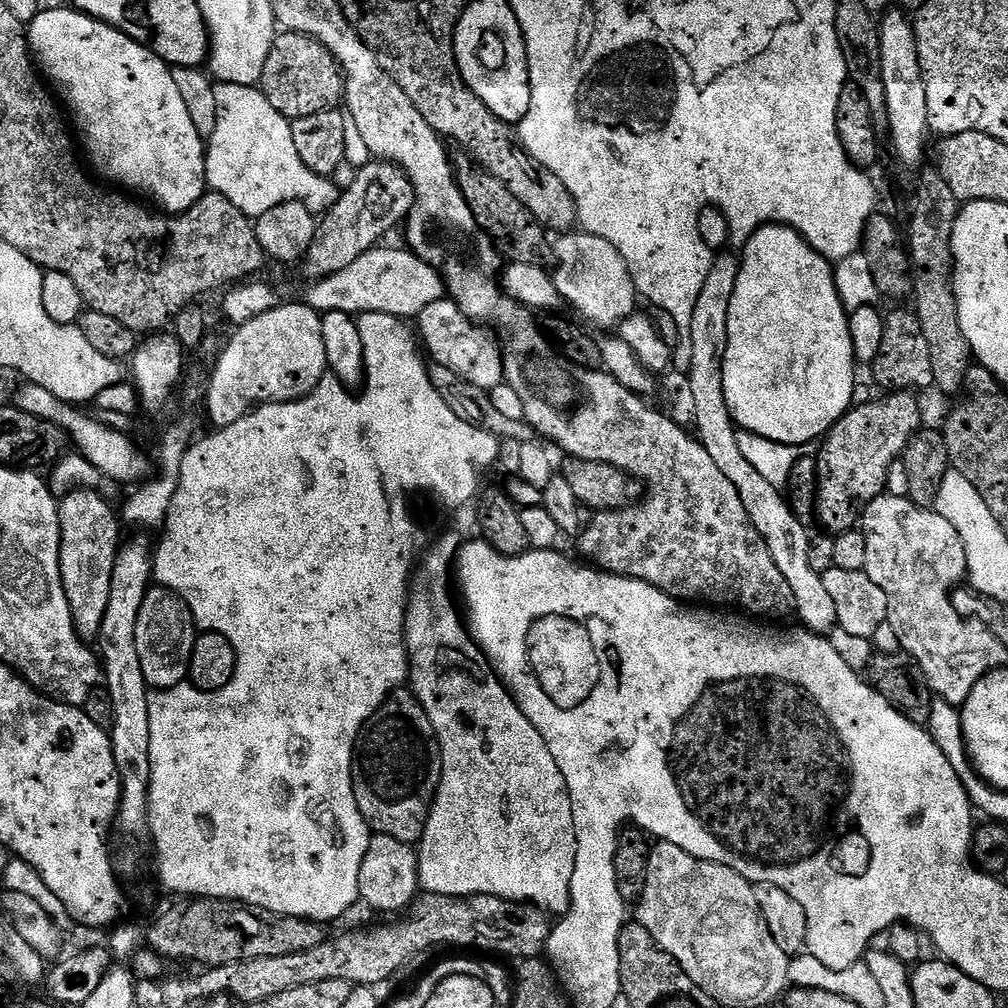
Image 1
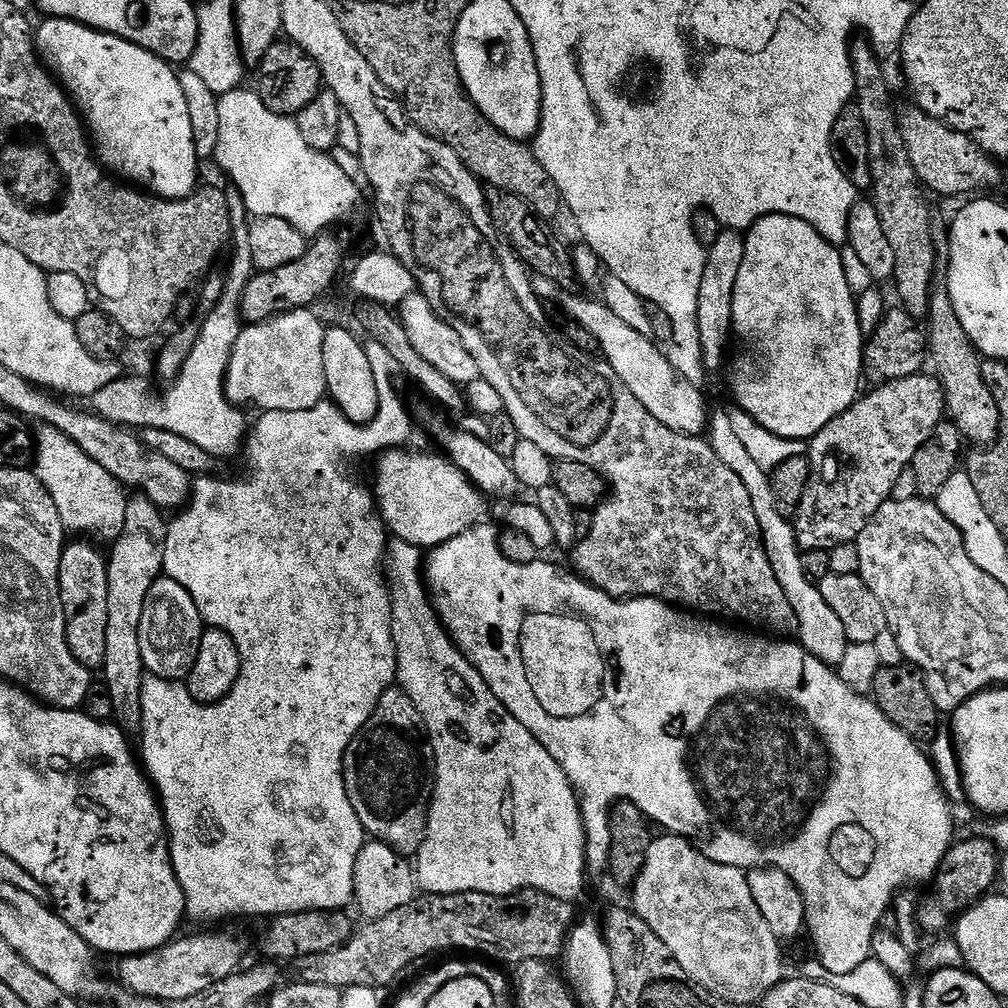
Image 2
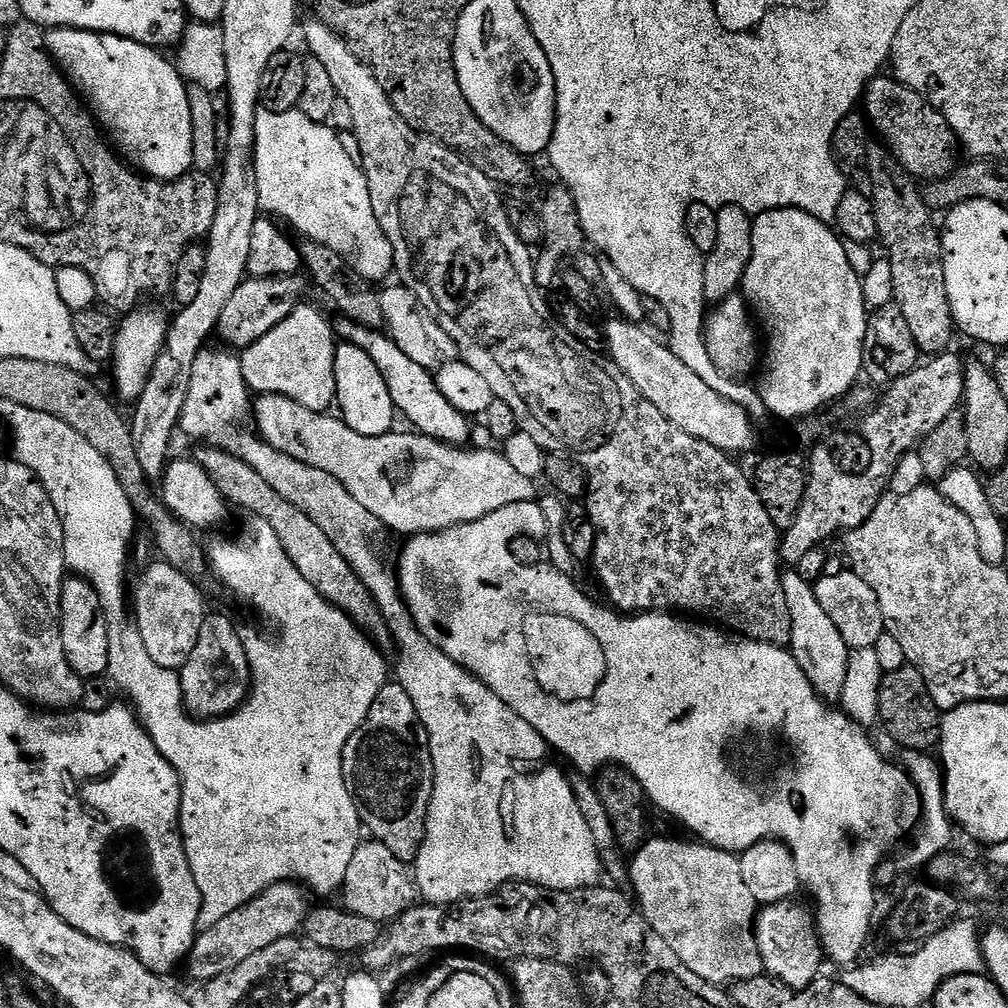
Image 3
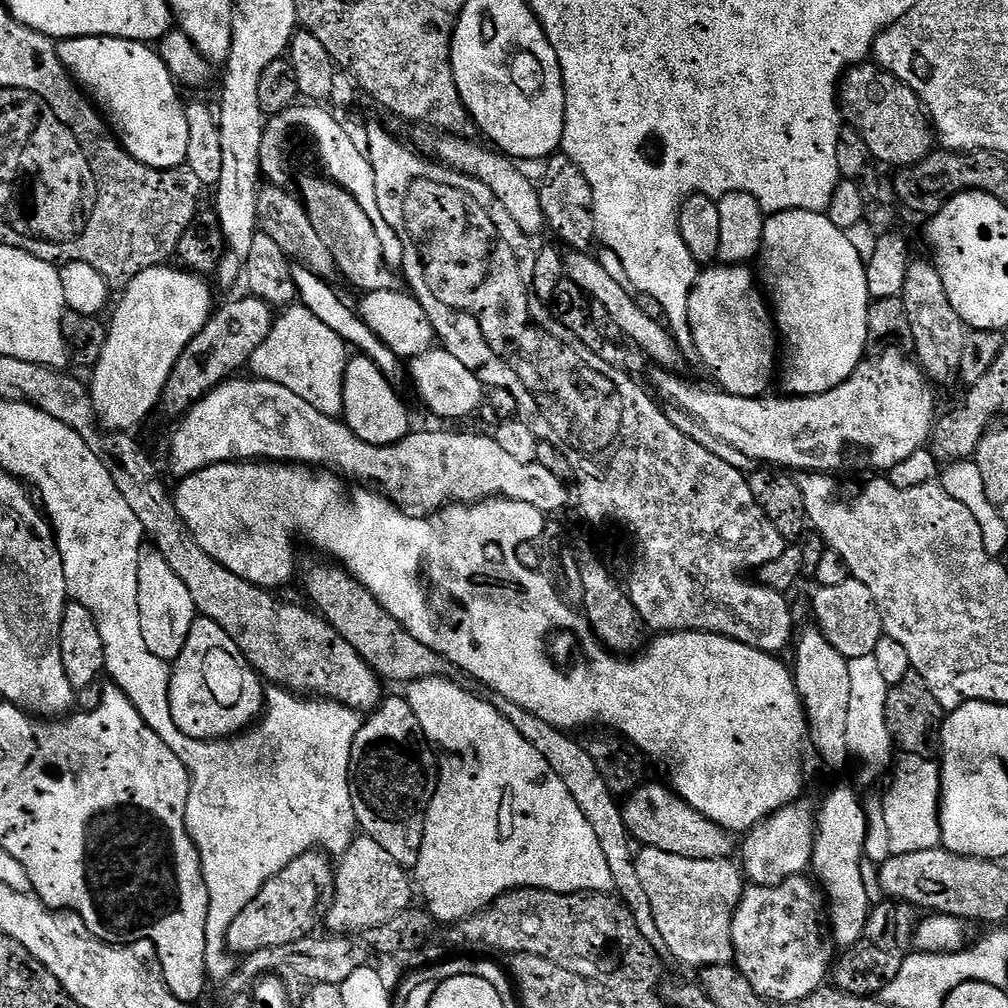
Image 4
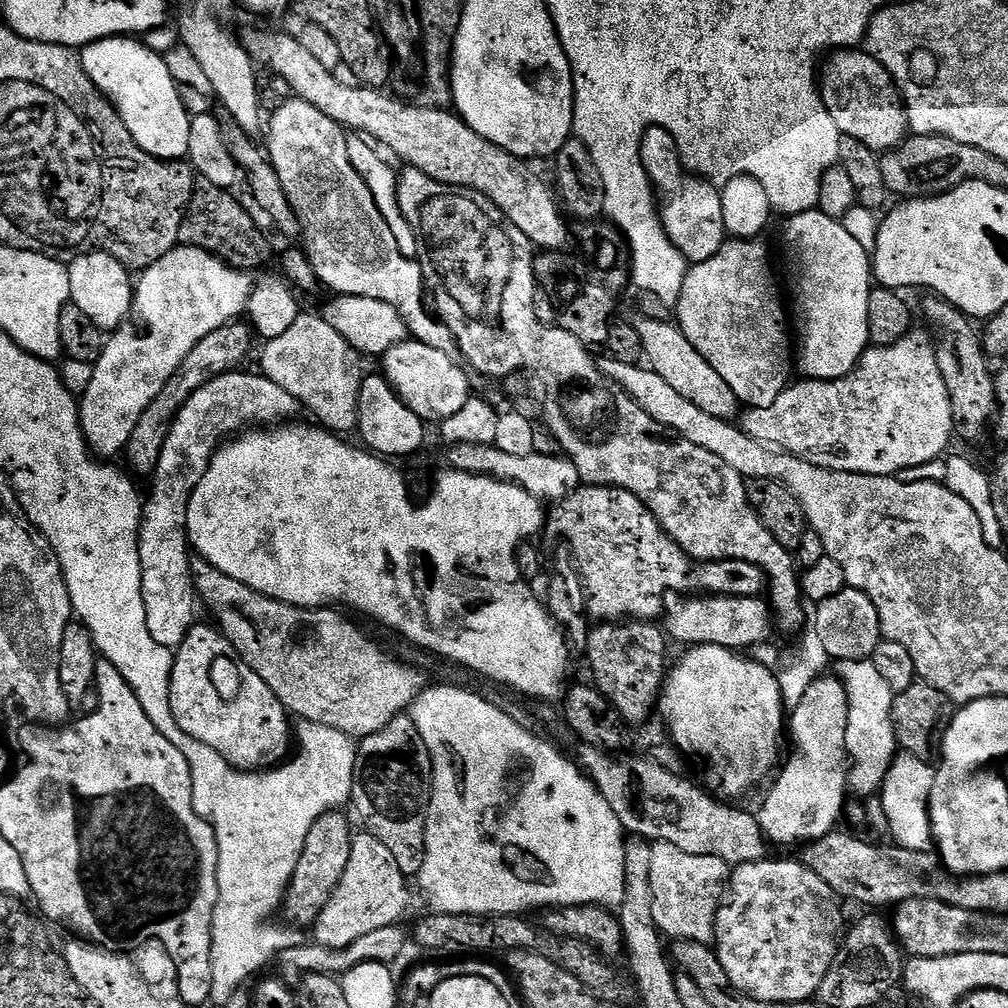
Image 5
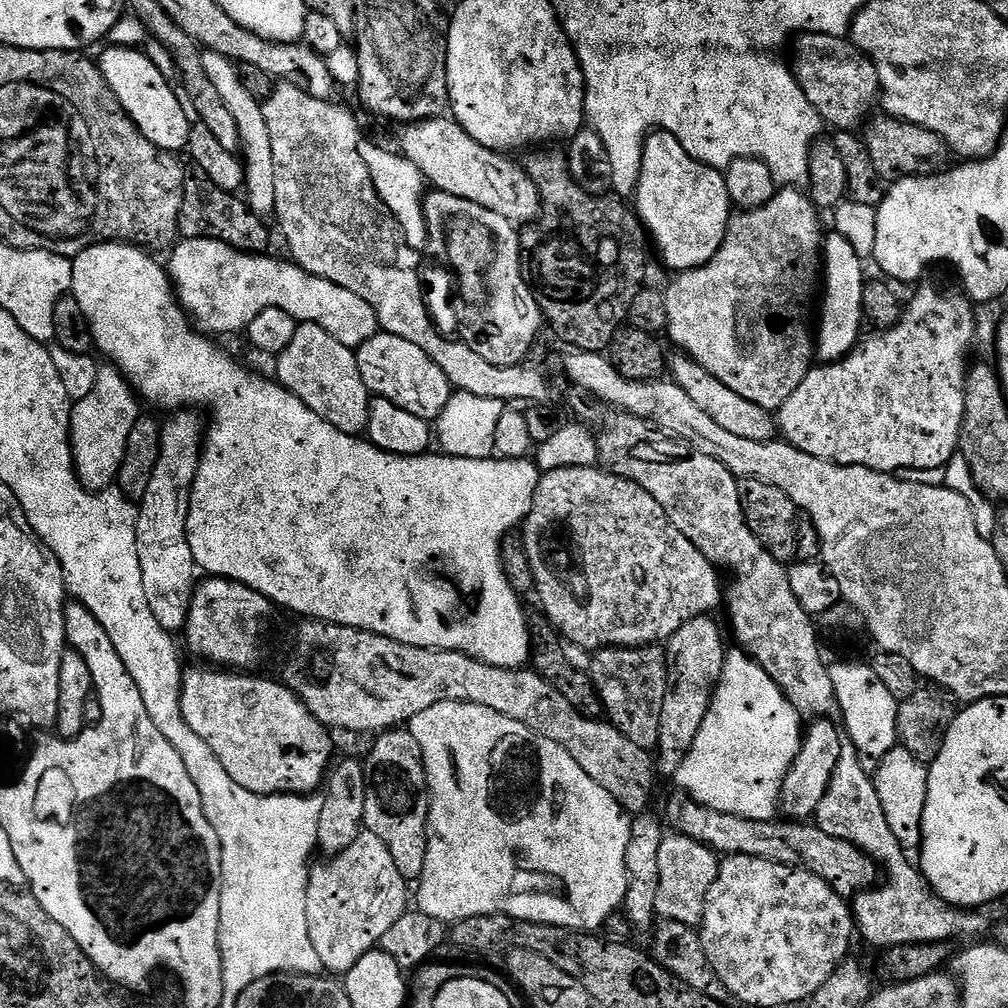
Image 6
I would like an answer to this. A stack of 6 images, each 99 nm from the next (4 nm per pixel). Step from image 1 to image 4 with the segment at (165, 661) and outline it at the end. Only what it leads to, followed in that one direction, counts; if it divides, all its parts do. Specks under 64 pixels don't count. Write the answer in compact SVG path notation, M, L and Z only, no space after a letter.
M157 550L145 551L138 562L138 613L150 654L167 662L175 662L186 646L190 626L194 626L198 613L194 598L190 598L190 590L186 590L186 582L170 570L170 562L166 562Z

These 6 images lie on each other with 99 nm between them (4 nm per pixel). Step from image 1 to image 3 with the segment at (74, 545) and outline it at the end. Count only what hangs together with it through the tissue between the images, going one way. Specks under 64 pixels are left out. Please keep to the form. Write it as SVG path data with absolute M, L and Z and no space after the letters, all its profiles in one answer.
M68 578L64 581L62 602L60 603L60 633L62 650L66 650L66 662L87 682L103 677L110 662L110 639L99 594L89 580Z

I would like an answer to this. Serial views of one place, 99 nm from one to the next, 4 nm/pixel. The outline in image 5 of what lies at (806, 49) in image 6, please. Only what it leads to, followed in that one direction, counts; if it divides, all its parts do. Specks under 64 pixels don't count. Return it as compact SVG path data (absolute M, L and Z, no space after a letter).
M841 48L823 61L818 72L820 97L841 136L858 138L877 154L891 152L909 135L908 112L892 75L866 50Z

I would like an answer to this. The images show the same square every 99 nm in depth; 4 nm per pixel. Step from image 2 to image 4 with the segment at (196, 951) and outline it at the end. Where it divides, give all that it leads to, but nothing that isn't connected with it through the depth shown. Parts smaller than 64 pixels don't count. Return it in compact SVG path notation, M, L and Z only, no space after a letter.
M313 850L294 858L290 866L283 868L274 878L262 886L262 890L246 906L246 910L238 916L230 926L226 941L227 951L237 952L240 958L252 956L258 950L270 950L271 948L285 948L291 944L297 944L317 931L316 928L325 923L328 912L332 909L334 894L336 893L336 870L333 857L323 850Z

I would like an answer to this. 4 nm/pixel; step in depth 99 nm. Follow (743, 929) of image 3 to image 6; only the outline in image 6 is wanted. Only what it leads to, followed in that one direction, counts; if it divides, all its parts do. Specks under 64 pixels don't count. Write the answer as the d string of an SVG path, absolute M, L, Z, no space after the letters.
M679 834L665 835L662 850L658 850L658 906L660 920L699 925L706 910L706 894L718 878L721 857L705 844Z

